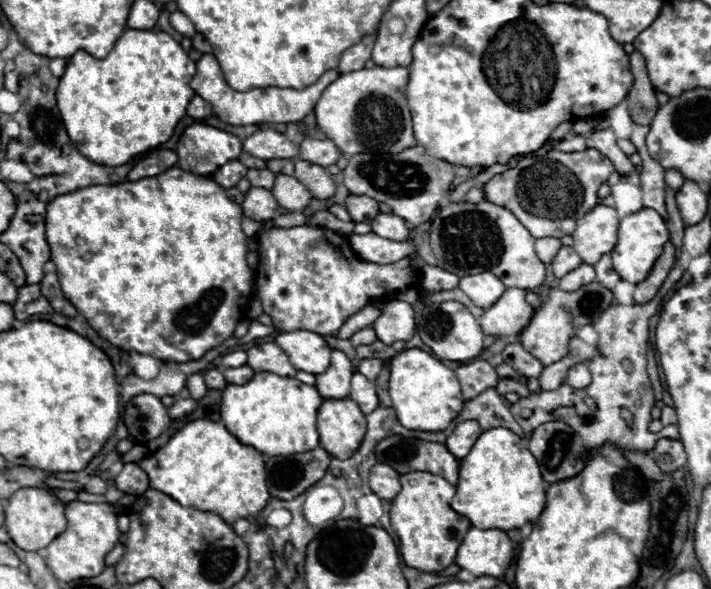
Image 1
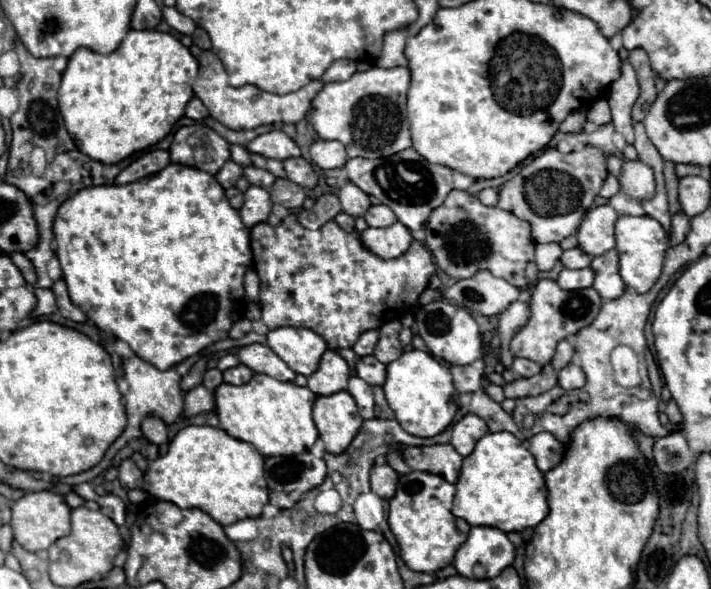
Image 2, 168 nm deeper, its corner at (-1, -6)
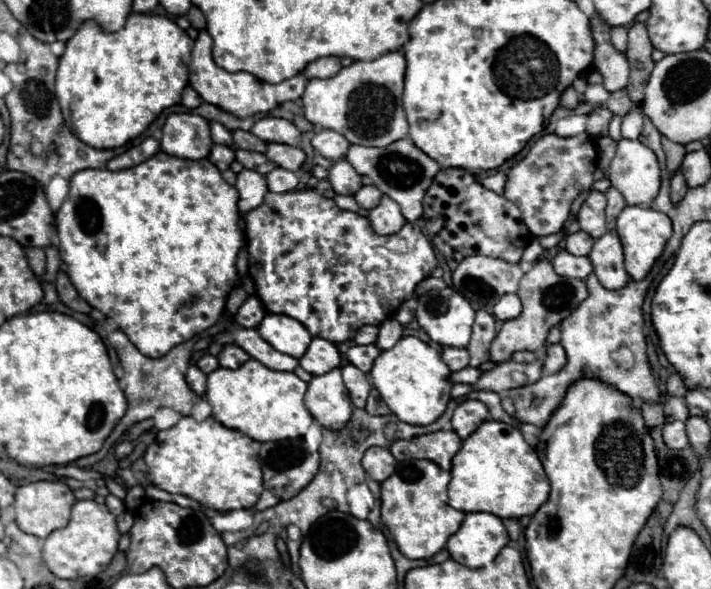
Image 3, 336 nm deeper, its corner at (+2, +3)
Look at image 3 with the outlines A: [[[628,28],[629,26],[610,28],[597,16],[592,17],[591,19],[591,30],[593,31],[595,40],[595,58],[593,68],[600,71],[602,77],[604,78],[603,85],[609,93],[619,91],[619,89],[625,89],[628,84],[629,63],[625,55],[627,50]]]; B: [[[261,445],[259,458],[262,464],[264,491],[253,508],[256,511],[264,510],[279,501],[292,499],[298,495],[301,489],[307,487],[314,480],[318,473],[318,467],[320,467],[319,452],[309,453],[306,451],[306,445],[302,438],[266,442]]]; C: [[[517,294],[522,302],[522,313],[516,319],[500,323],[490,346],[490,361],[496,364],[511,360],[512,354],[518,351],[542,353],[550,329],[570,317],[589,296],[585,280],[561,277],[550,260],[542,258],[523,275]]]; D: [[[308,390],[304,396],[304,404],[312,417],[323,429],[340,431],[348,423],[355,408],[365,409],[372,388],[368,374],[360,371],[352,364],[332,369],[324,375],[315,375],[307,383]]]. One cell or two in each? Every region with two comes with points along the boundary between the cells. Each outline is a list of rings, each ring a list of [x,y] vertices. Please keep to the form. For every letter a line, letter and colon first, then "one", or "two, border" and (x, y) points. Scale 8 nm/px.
A: two, border (611, 28), (609, 32), (611, 44), (618, 51), (624, 53)
B: one
C: one
D: two, border (341, 368), (343, 384), (349, 395), (350, 402), (355, 407)

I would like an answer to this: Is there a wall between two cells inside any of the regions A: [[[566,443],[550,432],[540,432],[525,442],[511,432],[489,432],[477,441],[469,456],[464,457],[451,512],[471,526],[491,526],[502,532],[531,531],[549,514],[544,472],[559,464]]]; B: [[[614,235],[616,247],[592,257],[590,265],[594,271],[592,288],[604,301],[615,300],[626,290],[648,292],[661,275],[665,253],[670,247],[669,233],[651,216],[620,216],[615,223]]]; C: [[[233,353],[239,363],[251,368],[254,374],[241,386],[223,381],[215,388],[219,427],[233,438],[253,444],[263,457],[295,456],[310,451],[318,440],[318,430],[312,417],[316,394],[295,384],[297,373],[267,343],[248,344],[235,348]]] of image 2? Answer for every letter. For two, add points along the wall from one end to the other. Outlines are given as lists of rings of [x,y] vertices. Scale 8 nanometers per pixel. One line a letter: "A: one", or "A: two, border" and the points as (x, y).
A: two, border (525, 442), (525, 447), (543, 473)
B: two, border (616, 247), (619, 259), (619, 274), (628, 289)
C: two, border (254, 373), (266, 373), (279, 380), (293, 382)

